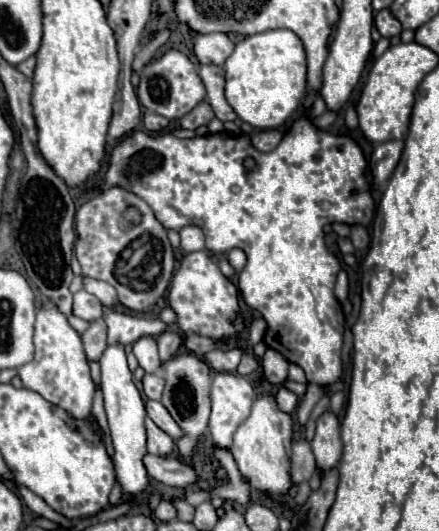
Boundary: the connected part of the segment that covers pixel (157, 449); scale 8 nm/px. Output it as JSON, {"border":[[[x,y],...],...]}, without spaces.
{"border":[[[146,418],[146,434],[148,434],[148,452],[154,456],[168,456],[174,448],[174,440],[164,432],[158,430],[158,426],[154,426],[154,422],[150,422],[150,418]]]}

